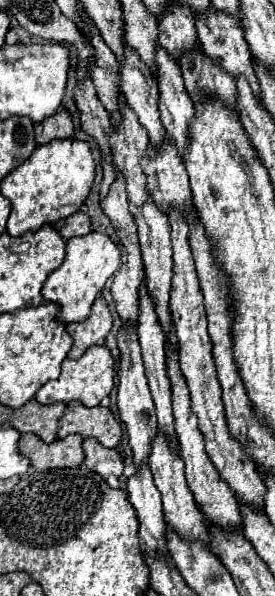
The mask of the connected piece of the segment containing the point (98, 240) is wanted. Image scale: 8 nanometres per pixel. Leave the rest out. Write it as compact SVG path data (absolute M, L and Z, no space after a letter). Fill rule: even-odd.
M89 232L87 236L71 238L67 240L67 256L63 264L47 278L43 286L43 298L61 304L59 320L63 320L65 324L83 322L85 318L91 316L91 306L97 294L103 290L109 276L113 276L113 272L121 268L121 264L123 264L123 254L107 234Z

